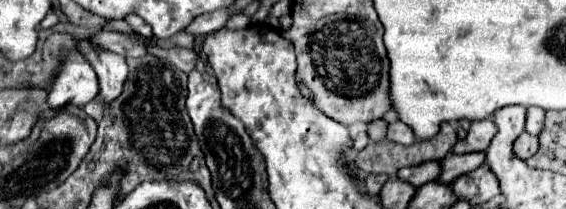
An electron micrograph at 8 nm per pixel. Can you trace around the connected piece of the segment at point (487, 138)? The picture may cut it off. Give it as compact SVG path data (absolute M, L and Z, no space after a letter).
M491 119L485 121L473 121L473 127L469 129L467 137L463 141L457 141L453 147L453 153L473 153L473 151L485 151L491 143L491 139L497 133L497 125Z

